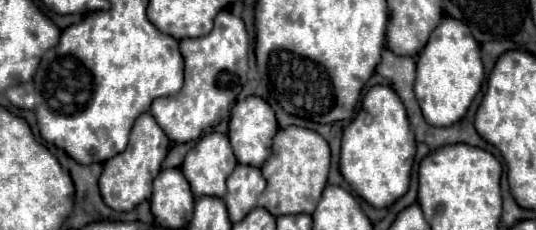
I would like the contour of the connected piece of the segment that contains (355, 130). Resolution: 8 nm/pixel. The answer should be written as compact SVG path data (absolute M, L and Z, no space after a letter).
M373 86L365 98L363 106L357 112L357 116L351 124L343 130L343 142L341 142L341 174L349 182L349 186L371 206L375 208L385 208L391 206L397 198L401 198L407 188L409 188L409 176L411 176L411 166L415 158L415 134L411 132L409 118L405 112L403 102L397 98L395 90L389 86Z

